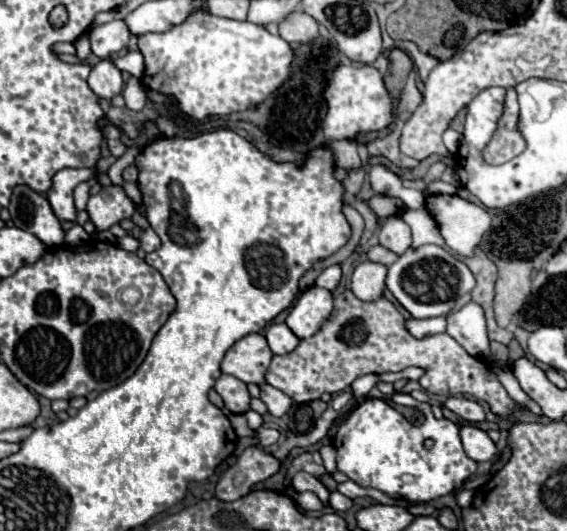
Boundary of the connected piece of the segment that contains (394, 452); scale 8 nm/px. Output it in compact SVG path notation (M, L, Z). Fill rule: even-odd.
M397 393L391 401L383 399L367 399L363 405L355 407L349 417L339 425L337 435L333 439L337 449L337 467L351 481L361 487L373 487L387 493L393 499L405 499L409 503L427 503L449 495L455 487L467 481L477 471L477 463L469 459L461 445L459 427L447 419L435 419L429 403L415 401L409 393ZM425 439L433 439L435 445L427 449L423 445Z

